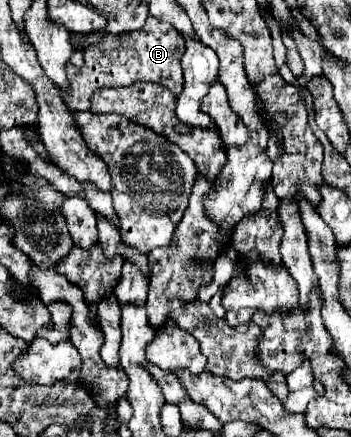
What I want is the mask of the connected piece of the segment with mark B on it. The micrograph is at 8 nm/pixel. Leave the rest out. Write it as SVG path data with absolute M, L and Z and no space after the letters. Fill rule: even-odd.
M148 16L142 30L110 34L102 46L92 46L86 52L86 64L82 70L68 68L72 84L70 94L62 94L70 110L90 110L90 96L102 86L122 88L132 82L156 82L168 86L176 96L182 92L182 68L180 58L184 54L184 38L172 24L166 24L154 16Z

